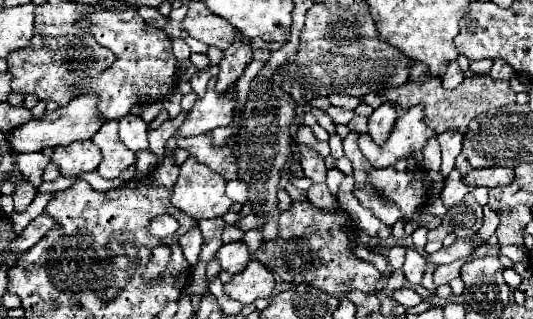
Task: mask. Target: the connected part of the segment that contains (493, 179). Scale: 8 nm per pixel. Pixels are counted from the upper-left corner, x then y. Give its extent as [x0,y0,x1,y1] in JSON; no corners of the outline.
[464,166,512,188]

